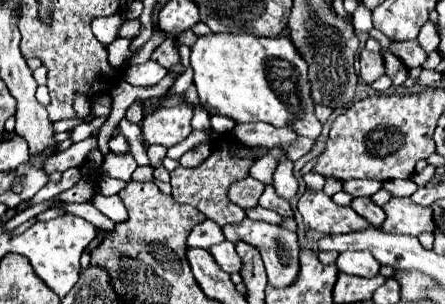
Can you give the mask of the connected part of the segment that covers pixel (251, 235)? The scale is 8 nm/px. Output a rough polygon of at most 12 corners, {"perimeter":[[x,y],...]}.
{"perimeter":[[245,216],[235,242],[255,246],[269,284],[299,274],[297,234]]}

